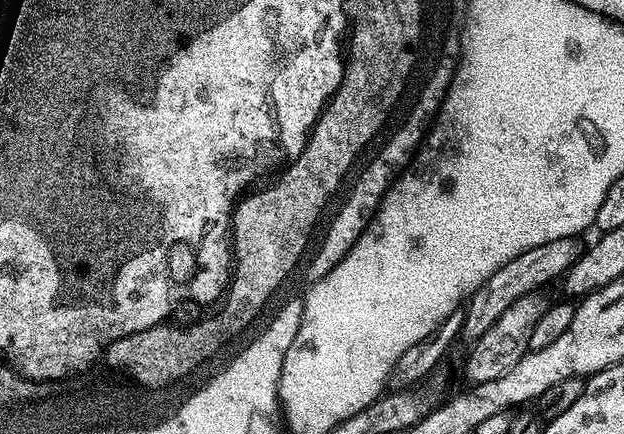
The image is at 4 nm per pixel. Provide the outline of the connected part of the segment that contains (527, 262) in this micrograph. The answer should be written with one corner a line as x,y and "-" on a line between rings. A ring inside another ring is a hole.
566,236
565,238
553,238
553,242
544,242
542,246
533,246
533,250
525,250
525,254
517,254
517,258
513,258
509,262
505,262
501,266
501,270
497,270
497,274
493,274
493,278
489,278
483,285
473,293
470,300
466,301
465,313
461,320
461,328
471,342
476,342
481,338
481,334
485,334
485,330
489,330
489,326
493,326
493,322
497,322
497,318
505,310
509,310
509,306
513,306
513,302
517,302
517,298
521,298
530,292
537,292
546,289
550,280
555,280
566,274
572,266
579,260
579,257
585,251
585,244
582,244
579,236

